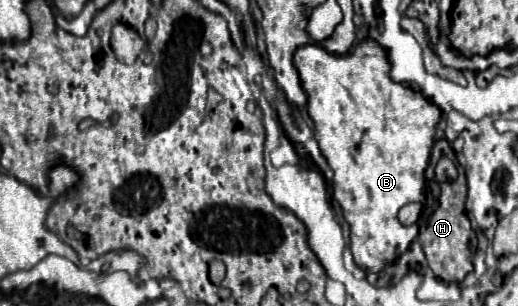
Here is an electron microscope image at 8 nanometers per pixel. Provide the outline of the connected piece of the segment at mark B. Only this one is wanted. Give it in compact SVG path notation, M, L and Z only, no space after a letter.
M372 40L354 46L346 56L336 56L326 52L322 46L308 44L296 50L294 66L308 96L306 110L314 120L316 140L334 170L332 196L342 206L344 218L350 224L350 248L354 262L364 272L378 274L378 270L384 270L398 254L408 252L410 244L418 236L418 226L402 226L398 222L398 210L410 202L426 202L426 168L442 112L422 94L390 80L390 62L386 52Z

